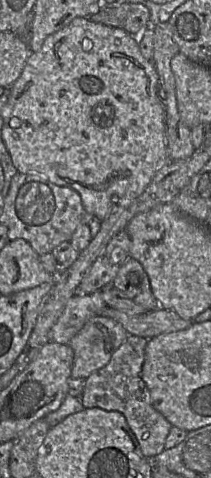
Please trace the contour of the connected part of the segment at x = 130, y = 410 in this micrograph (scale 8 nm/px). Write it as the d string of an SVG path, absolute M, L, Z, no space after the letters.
M128 335L108 364L84 379L80 401L84 409L100 408L121 413L135 435L143 456L153 458L165 450L165 441L172 425L152 406L147 386L141 377L147 341L144 337Z

